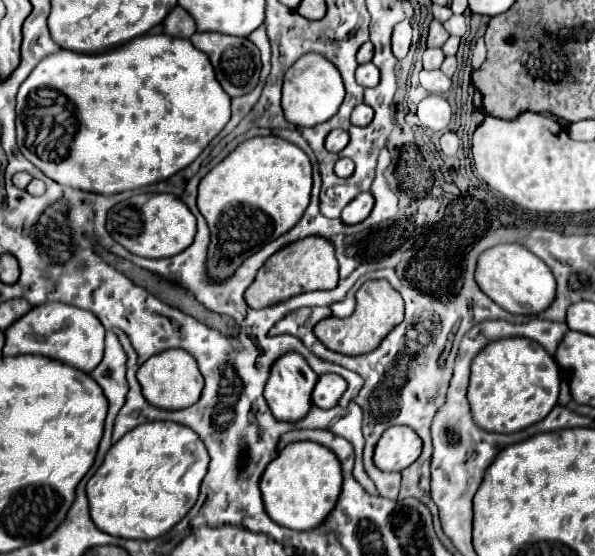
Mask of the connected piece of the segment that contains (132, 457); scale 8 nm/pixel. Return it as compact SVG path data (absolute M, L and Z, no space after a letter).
M165 420L139 424L109 448L103 464L89 478L85 486L89 500L89 516L99 530L111 536L139 538L139 540L159 538L167 530L171 530L197 502L199 486L207 474L207 466L209 466L207 448L193 430L185 428L183 424Z

